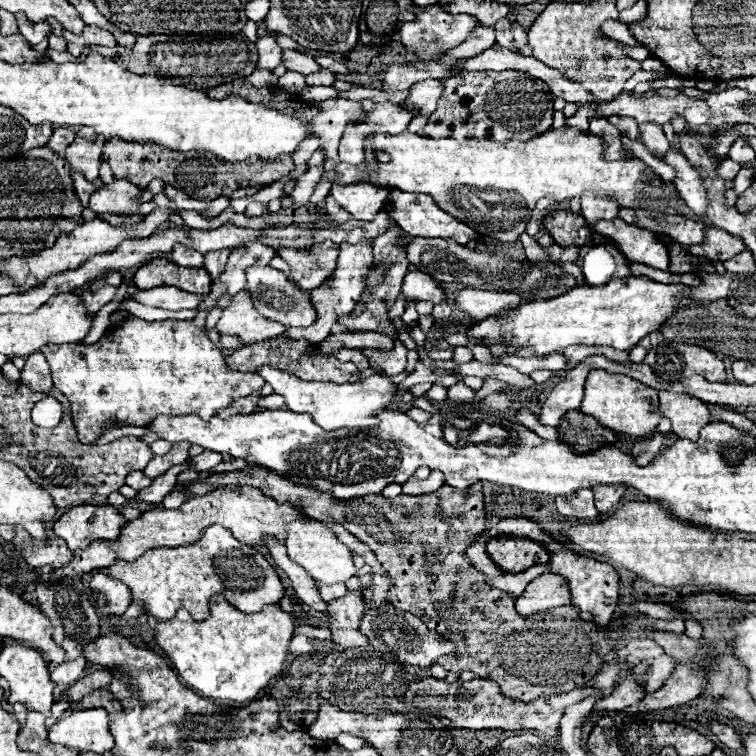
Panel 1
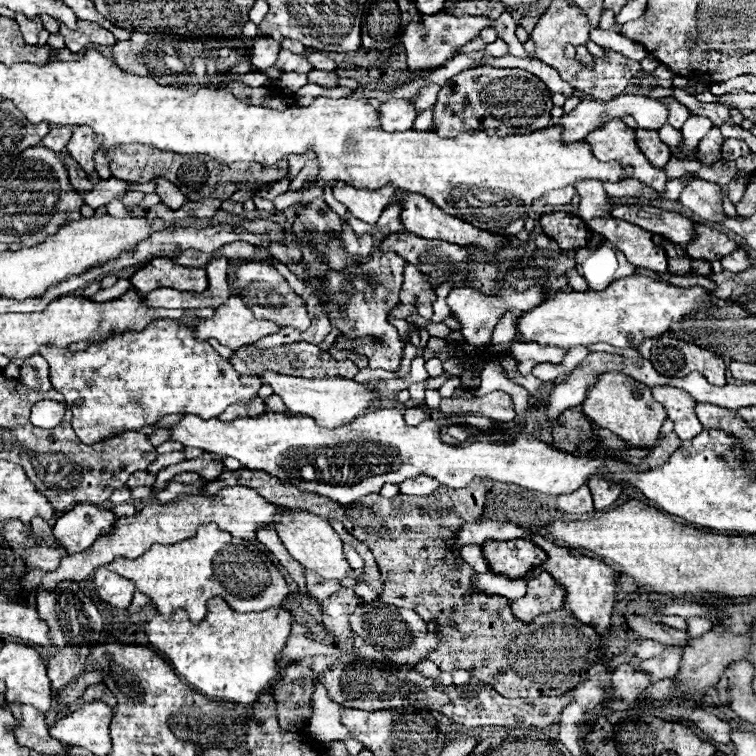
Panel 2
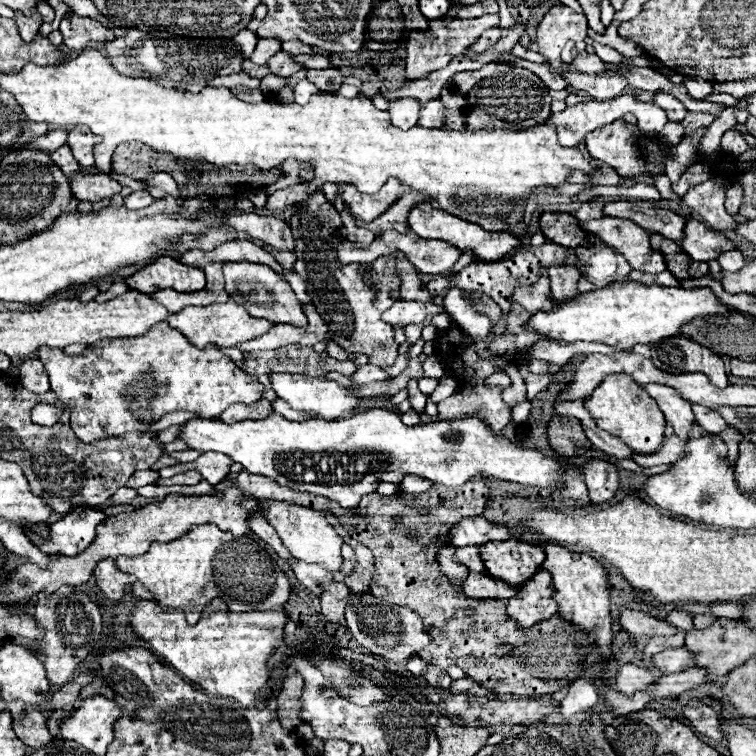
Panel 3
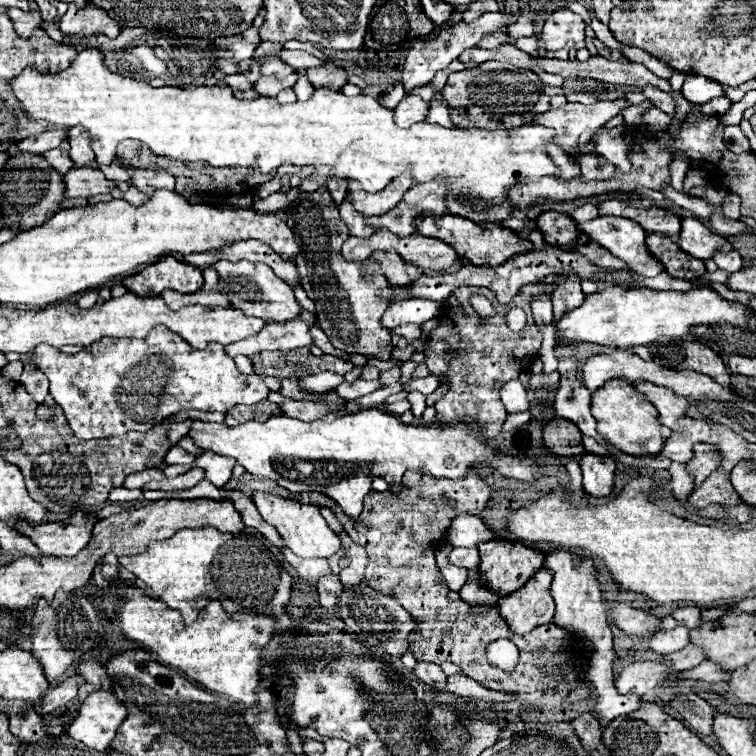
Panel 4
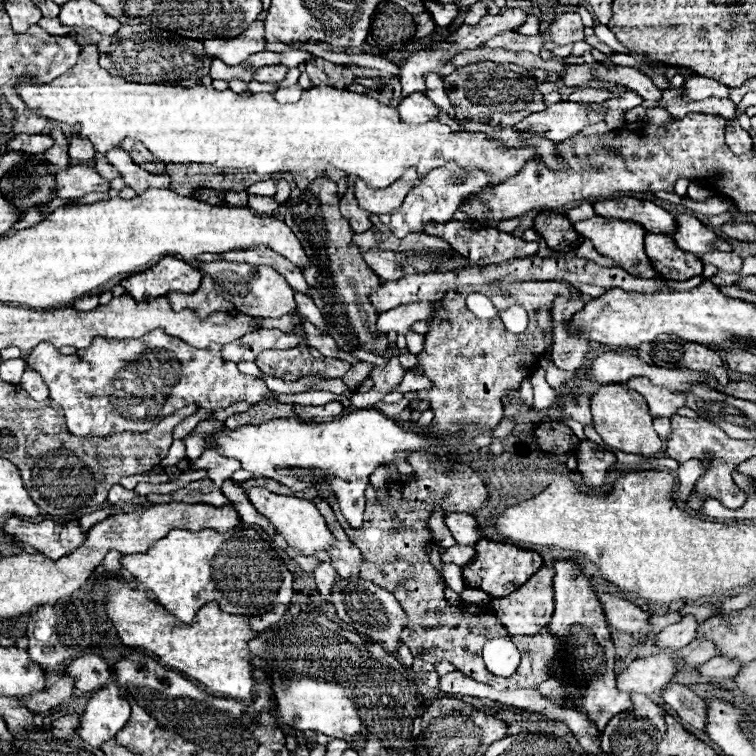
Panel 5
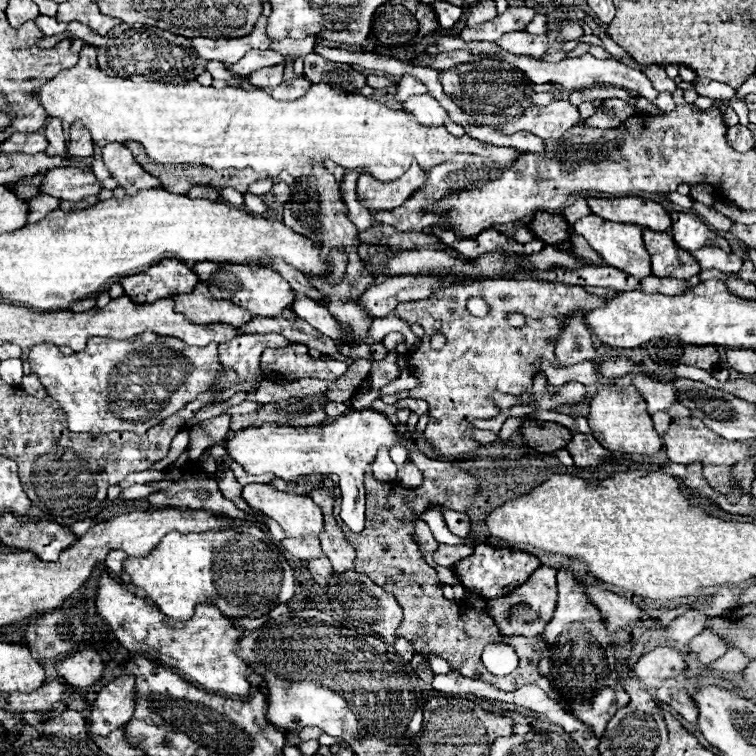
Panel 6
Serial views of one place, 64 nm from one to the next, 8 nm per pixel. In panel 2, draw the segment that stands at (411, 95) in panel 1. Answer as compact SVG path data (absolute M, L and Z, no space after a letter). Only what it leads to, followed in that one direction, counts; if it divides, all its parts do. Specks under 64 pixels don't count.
M428 84L424 88L418 90L418 96L414 98L414 106L418 112L422 110L430 110L434 108L436 104L436 98L438 98L438 92L440 92L440 86L438 84Z

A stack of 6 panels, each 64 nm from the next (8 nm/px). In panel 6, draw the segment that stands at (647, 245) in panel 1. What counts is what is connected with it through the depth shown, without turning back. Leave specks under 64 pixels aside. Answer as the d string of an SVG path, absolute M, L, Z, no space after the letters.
M590 214L586 218L580 218L572 228L574 228L574 234L584 236L588 240L588 244L606 260L606 264L620 268L636 278L646 278L648 274L652 274L650 256L644 248L640 226L624 226L622 222L608 222L604 218L596 218L596 214Z

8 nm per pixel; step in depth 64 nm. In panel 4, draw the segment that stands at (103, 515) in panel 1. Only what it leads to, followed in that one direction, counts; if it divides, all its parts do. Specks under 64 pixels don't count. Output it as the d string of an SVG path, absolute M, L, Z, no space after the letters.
M74 512L62 522L48 522L30 526L28 522L16 522L14 530L28 536L44 556L76 556L84 550L92 538L96 516L86 512Z

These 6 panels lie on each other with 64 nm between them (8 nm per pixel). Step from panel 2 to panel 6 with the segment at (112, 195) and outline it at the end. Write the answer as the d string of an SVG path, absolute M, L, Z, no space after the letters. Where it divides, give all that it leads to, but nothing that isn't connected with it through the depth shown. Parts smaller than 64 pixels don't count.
M52 168L46 172L40 190L60 200L78 202L86 196L94 196L102 190L102 182L90 170L76 168Z

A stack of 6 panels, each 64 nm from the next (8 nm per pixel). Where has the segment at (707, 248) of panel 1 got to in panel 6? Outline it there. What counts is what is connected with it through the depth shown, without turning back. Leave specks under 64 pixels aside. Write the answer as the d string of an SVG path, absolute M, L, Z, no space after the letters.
M672 212L672 238L676 244L688 252L696 252L706 246L718 246L724 252L730 252L730 244L710 230L704 222L700 222L694 214Z

